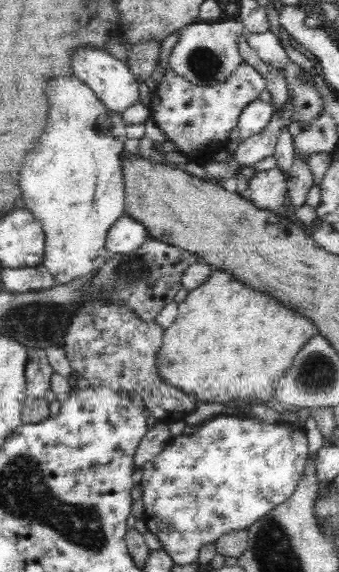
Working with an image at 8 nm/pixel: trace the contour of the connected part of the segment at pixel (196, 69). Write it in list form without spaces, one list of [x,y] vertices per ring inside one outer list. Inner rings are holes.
[[[239,16],[212,23],[198,21],[177,32],[177,40],[170,53],[170,67],[197,86],[213,86],[224,81],[242,62],[239,52],[239,38],[245,34],[243,21]]]

